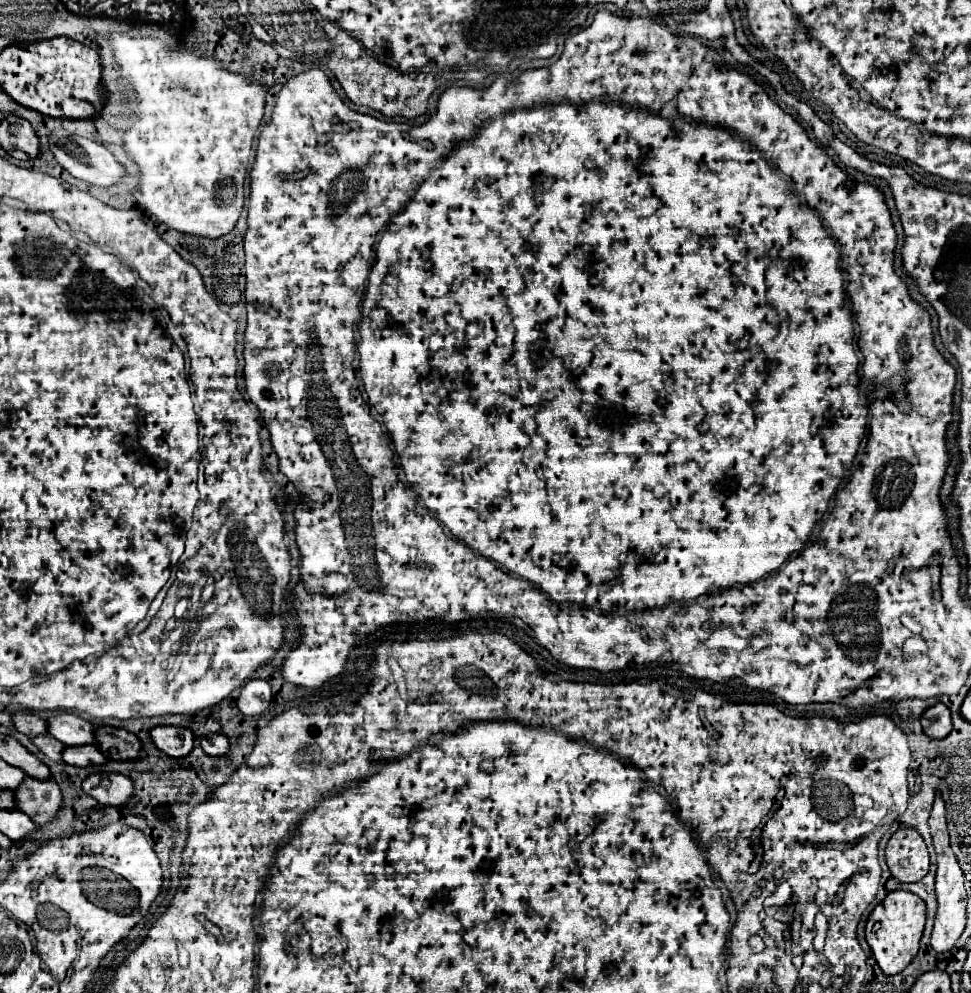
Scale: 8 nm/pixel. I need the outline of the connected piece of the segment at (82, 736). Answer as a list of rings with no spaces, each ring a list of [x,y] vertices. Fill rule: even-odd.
[[[57,714],[47,718],[49,734],[63,742],[65,746],[85,746],[95,744],[95,728],[87,720],[75,714]]]

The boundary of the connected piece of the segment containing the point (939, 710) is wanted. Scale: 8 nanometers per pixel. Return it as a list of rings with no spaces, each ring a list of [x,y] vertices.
[[[935,704],[935,706],[927,708],[921,716],[921,724],[923,724],[923,732],[929,738],[933,738],[933,740],[947,738],[951,732],[949,708],[945,704]]]

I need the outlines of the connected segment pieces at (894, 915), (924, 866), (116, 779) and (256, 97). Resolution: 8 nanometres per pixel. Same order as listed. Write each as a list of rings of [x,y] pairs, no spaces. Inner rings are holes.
[[[895,890],[885,896],[885,900],[875,906],[867,920],[867,944],[873,950],[873,956],[879,964],[879,968],[885,974],[899,974],[899,970],[905,970],[911,958],[919,952],[919,940],[925,928],[925,902],[905,890]],[[879,924],[879,928],[875,928]]]
[[[913,828],[897,830],[885,848],[891,876],[899,882],[919,882],[929,872],[929,854],[921,834]]]
[[[93,772],[85,782],[83,790],[105,806],[125,806],[135,796],[135,784],[125,774],[115,772]]]
[[[145,38],[145,40],[133,40],[127,42],[127,46],[123,46],[123,54],[119,54],[119,62],[121,66],[121,76],[123,80],[133,84],[133,90],[137,94],[137,114],[141,116],[141,120],[137,120],[131,128],[127,128],[127,152],[131,154],[131,158],[141,166],[141,182],[139,186],[133,190],[135,198],[151,210],[151,214],[155,214],[161,222],[165,222],[167,226],[179,230],[179,232],[187,232],[187,234],[195,234],[195,236],[207,236],[207,238],[219,238],[223,234],[227,234],[229,230],[233,230],[241,208],[243,208],[243,182],[247,176],[247,168],[249,168],[249,156],[251,156],[251,146],[253,146],[253,138],[261,128],[261,120],[263,120],[263,106],[265,106],[265,88],[249,78],[243,78],[239,74],[231,74],[225,68],[221,68],[215,60],[195,54],[195,52],[187,52],[187,54],[179,54],[179,52],[167,52],[167,46],[163,42]]]

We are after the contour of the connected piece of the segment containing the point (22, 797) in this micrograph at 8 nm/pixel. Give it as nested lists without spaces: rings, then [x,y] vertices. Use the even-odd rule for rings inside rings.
[[[29,776],[15,792],[15,798],[19,798],[19,810],[33,818],[39,826],[53,822],[63,804],[63,796],[55,780],[35,780]]]

